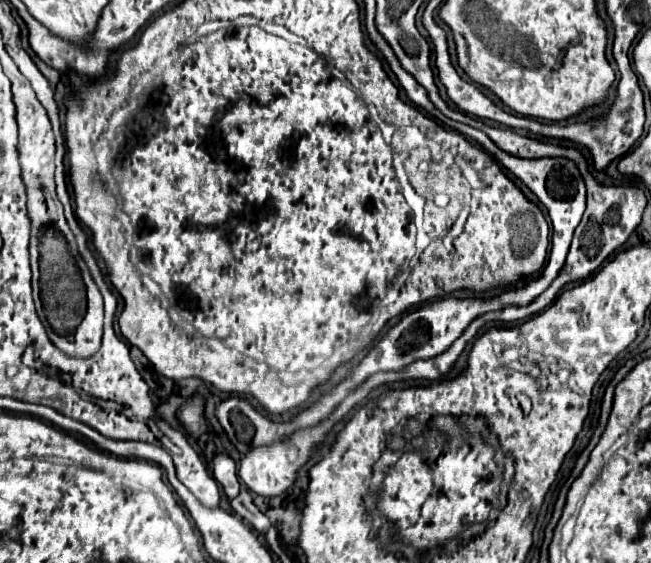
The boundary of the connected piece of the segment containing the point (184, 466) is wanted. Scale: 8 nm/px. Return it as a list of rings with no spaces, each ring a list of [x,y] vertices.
[[[173,430],[173,454],[177,454],[177,478],[209,508],[219,506],[219,486],[215,478],[209,474],[207,466],[199,458],[199,454],[191,448],[185,434]]]

